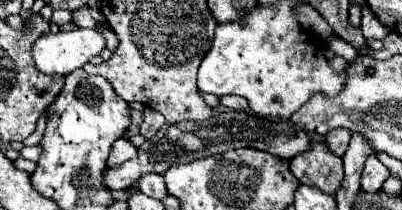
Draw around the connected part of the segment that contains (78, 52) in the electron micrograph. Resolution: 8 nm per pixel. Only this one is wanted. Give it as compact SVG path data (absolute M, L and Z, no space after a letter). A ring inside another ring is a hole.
M76 28L72 32L46 34L34 44L36 68L44 74L70 74L82 68L92 56L106 48L106 38L98 30Z

